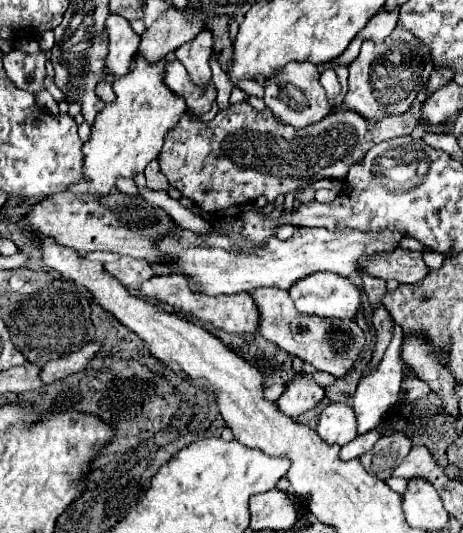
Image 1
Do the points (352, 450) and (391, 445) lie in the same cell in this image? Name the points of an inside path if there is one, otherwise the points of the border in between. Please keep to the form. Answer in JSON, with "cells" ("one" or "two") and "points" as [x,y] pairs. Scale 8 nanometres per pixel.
{"cells":"two","points":[[360,459],[366,452],[369,452],[374,447],[374,444],[376,444],[376,442],[383,435]]}

